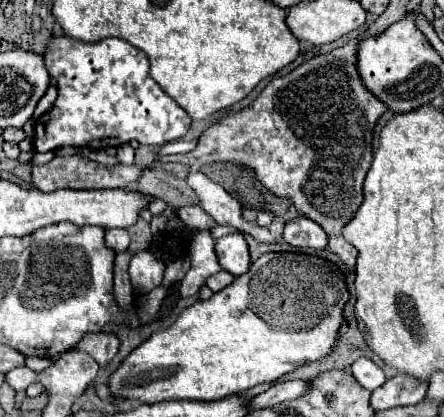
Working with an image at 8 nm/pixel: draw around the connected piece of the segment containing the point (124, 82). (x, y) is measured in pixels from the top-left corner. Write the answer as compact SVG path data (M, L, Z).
M53 36L43 54L49 74L57 80L59 96L49 112L45 112L35 124L33 150L21 152L17 158L21 164L29 164L37 152L49 152L61 146L85 146L85 148L107 148L121 146L129 140L137 140L149 146L163 146L167 142L179 140L187 134L191 118L183 108L161 90L161 86L149 76L149 58L139 48L131 46L121 38L105 38L97 44L85 44L69 36Z

